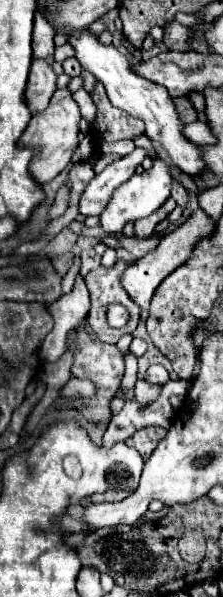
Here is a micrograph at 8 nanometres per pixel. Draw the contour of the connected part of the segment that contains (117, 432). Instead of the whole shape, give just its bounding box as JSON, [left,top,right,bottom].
[103,381,191,447]

